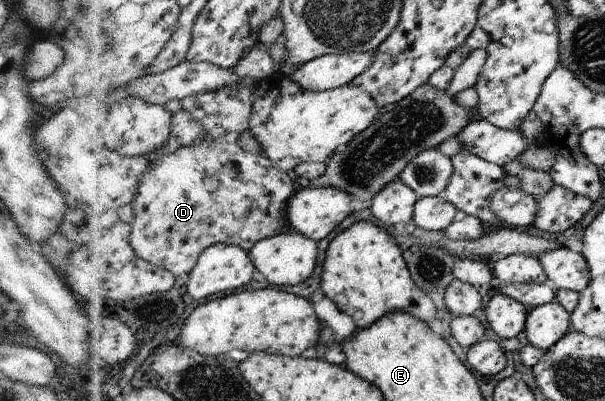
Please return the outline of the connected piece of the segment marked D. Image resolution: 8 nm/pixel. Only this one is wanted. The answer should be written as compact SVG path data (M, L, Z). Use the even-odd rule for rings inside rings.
M246 77L223 86L223 89L182 100L183 109L203 123L206 134L195 145L183 146L175 153L161 154L142 175L138 195L129 212L132 245L139 257L181 277L183 273L190 275L202 253L215 244L235 244L250 252L261 241L288 230L288 203L296 193L291 175L278 168L265 153L250 153L239 145L241 135L247 129L251 130L255 95L259 88L260 80Z

